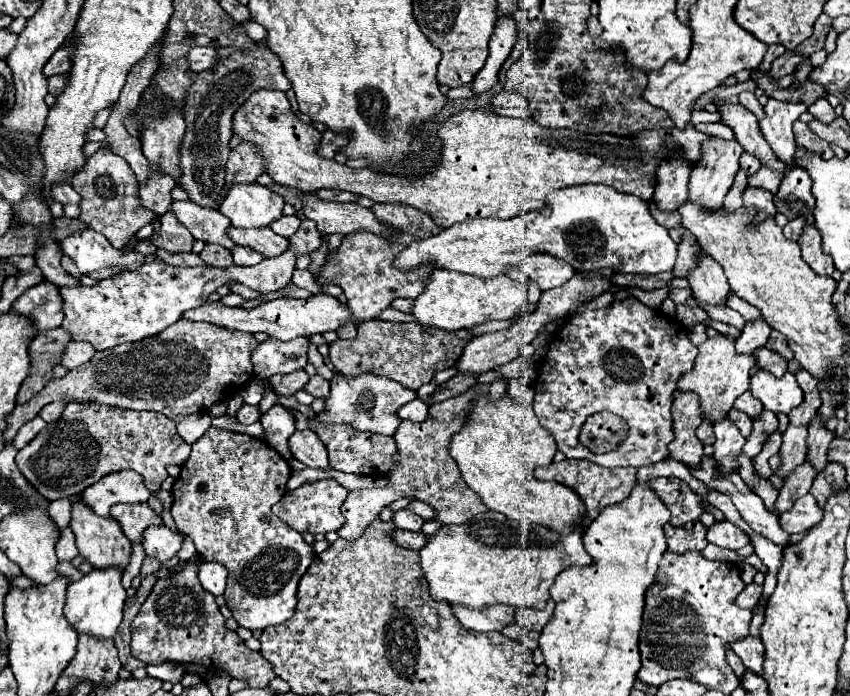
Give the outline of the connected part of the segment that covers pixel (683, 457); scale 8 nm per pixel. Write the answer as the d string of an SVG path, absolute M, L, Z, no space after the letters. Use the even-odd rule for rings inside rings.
M675 392L671 412L675 434L669 446L671 458L689 468L697 468L703 456L703 442L695 436L695 430L703 420L703 414L699 412L699 398L695 392Z

